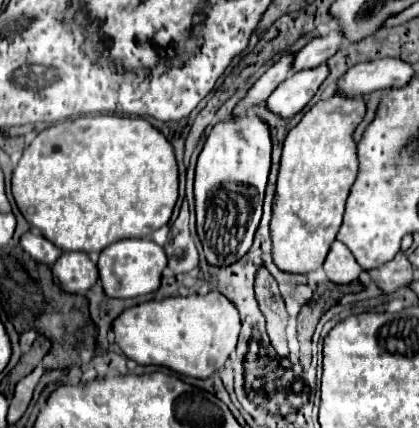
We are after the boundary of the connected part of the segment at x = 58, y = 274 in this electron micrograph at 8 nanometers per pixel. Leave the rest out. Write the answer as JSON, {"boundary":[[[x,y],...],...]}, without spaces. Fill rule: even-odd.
{"boundary":[[[63,252],[51,272],[55,284],[69,294],[85,294],[99,278],[97,266],[85,252]]]}

